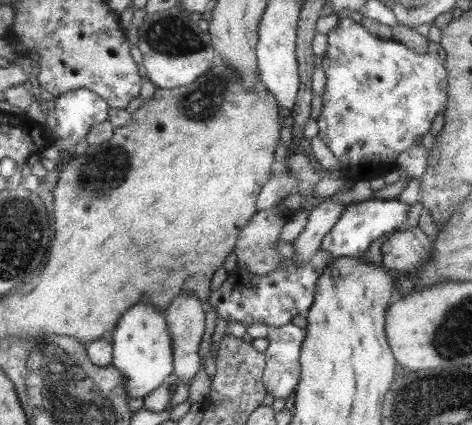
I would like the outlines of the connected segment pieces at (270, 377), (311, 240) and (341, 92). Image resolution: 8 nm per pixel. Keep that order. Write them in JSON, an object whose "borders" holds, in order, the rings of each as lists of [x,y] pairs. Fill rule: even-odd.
{"borders":[[[[291,322],[269,327],[266,364],[263,372],[265,391],[274,398],[288,398],[301,378],[299,356],[306,330]]],[[[326,198],[309,211],[308,222],[302,233],[292,242],[295,249],[295,266],[307,264],[317,250],[328,232],[340,218],[342,210],[346,208],[344,203],[336,199]]],[[[345,16],[340,17],[327,36],[328,48],[322,62],[326,88],[321,96],[322,111],[317,118],[318,136],[338,158],[341,174],[346,180],[371,181],[383,176],[400,153],[421,142],[422,136],[430,131],[436,114],[445,112],[449,85],[446,51],[442,45],[429,42],[428,53],[418,53],[392,39],[379,39],[360,23]]]]}

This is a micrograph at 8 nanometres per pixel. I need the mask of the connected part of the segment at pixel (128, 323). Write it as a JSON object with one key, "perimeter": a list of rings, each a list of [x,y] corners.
{"perimeter":[[[150,302],[131,307],[113,330],[111,364],[125,377],[128,398],[144,398],[173,379],[172,339],[163,312]]]}

